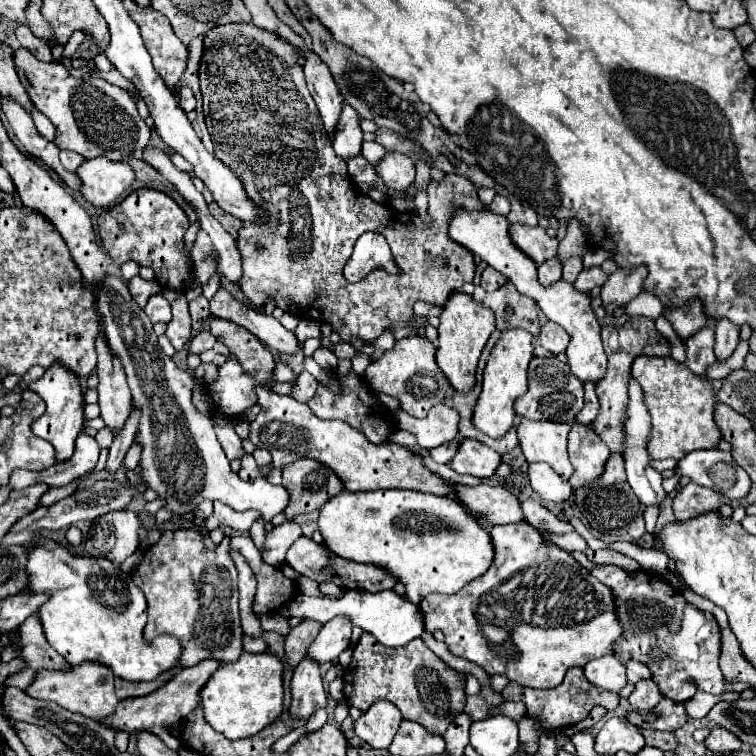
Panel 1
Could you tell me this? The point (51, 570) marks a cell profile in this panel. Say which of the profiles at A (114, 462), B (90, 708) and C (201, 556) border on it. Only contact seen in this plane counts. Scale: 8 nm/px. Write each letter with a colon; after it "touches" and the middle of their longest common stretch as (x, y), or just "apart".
A: apart
B: touches (95, 662)
C: touches (146, 621)

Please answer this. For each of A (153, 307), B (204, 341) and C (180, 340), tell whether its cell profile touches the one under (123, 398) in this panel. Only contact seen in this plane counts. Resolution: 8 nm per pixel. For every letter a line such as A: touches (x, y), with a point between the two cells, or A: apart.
A: apart
B: apart
C: apart

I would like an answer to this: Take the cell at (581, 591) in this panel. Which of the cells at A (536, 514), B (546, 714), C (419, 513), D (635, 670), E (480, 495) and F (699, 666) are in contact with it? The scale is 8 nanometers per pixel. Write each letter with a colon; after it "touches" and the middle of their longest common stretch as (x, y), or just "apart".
A: touches (532, 525)
B: touches (546, 688)
C: touches (470, 580)
D: apart
E: touches (507, 523)
F: touches (614, 607)

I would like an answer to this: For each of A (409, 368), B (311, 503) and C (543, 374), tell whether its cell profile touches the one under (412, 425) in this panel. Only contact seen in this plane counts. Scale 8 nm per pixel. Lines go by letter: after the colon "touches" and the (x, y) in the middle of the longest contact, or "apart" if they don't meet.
A: touches (425, 415)
B: apart
C: apart

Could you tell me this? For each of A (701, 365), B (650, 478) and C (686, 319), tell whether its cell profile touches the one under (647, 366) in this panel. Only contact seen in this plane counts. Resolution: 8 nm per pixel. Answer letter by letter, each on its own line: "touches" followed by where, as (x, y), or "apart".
A: touches (693, 372)
B: touches (647, 412)
C: apart

